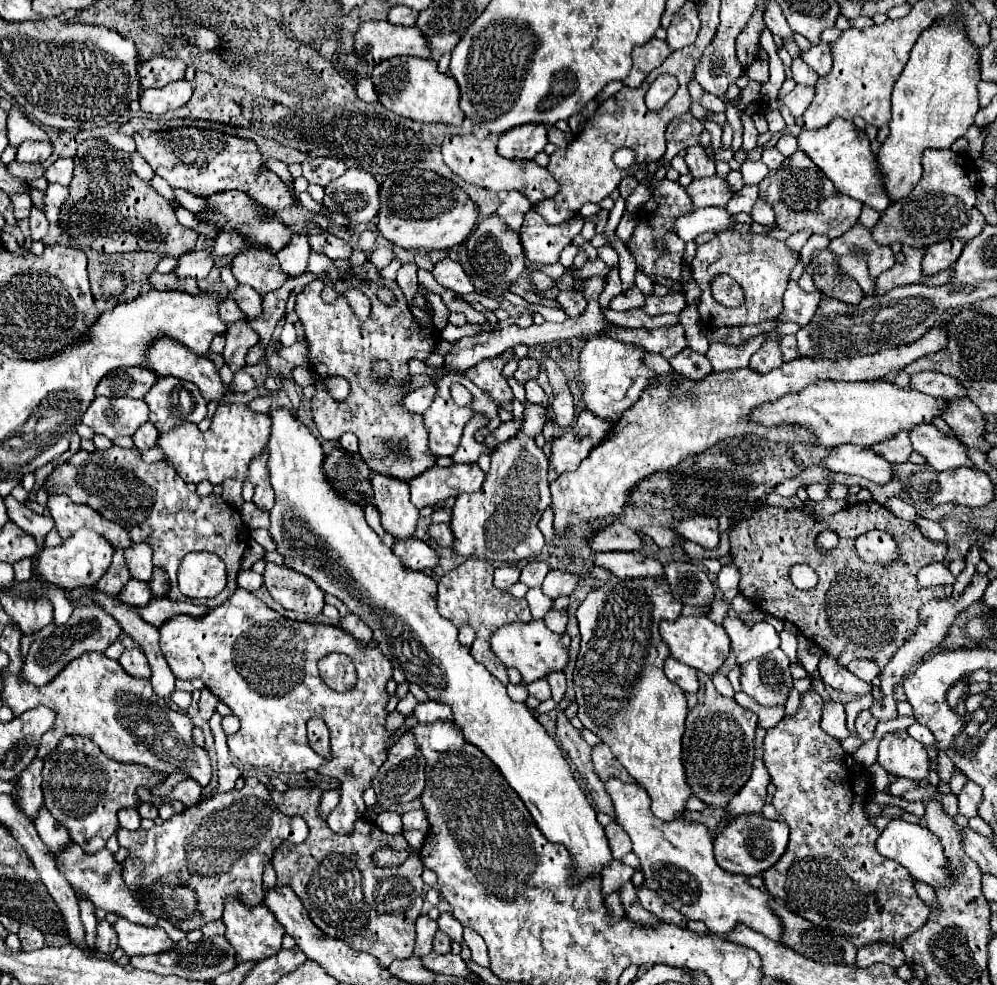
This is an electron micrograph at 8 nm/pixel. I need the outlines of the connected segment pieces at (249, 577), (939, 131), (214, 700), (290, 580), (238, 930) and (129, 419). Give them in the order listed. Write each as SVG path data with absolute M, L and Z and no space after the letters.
M250 569L250 571L242 571L242 573L238 575L238 587L254 593L256 589L262 587L262 575L258 575L258 573L252 571L252 569Z
M944 19L944 21L936 23L936 25L932 25L930 29L926 29L926 31L918 37L916 45L912 47L912 51L910 51L910 59L908 59L904 71L900 73L898 81L894 83L894 91L892 91L892 119L890 119L890 123L888 123L890 135L886 137L886 141L882 143L882 147L880 147L878 155L876 155L876 163L878 163L878 169L880 169L880 175L882 175L882 181L884 181L884 189L886 189L886 195L888 195L888 199L890 199L890 203L896 203L896 201L908 197L908 195L912 193L912 189L916 187L916 183L920 181L920 177L922 177L922 151L924 151L924 149L928 149L928 147L950 149L950 145L952 145L958 137L962 137L962 135L966 133L966 129L974 123L974 115L976 115L978 109L980 109L980 105L978 105L978 89L976 89L976 85L980 83L978 53L980 53L980 49L968 41L968 37L966 37L966 33L964 33L964 27L962 27L960 23L954 23L952 19Z
M202 689L202 697L198 701L198 709L202 717L210 717L218 705L218 697L210 689Z
M266 563L264 585L272 599L284 609L304 615L320 615L324 609L324 593L316 583L312 583L312 579L304 579L304 575L296 575L296 571L288 567Z
M228 899L228 903L224 905L224 917L222 917L222 921L226 925L224 937L228 939L228 943L236 951L236 963L260 961L264 957L270 957L270 955L274 955L274 953L280 951L284 927L276 921L276 917L272 915L272 911L264 903L260 903L260 905L256 905L256 907L250 909L250 907L244 907L242 903L236 903L236 899Z
M96 397L82 419L82 423L92 427L94 433L104 435L108 439L116 439L120 435L132 437L136 429L146 421L148 421L146 401L130 397L118 399Z

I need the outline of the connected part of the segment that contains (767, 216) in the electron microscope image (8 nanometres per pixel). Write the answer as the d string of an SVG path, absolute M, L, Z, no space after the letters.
M758 197L756 203L754 203L754 207L752 207L752 219L754 219L756 223L762 223L762 225L774 223L772 207L768 207L768 203L766 203L762 197Z

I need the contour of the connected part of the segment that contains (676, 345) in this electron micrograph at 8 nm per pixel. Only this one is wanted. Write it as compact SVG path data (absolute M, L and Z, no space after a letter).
M608 323L606 334L624 343L634 343L642 345L644 349L652 353L660 353L666 359L672 359L686 347L686 337L684 329L680 323L670 325L670 327L658 327L658 329L626 329L612 323Z

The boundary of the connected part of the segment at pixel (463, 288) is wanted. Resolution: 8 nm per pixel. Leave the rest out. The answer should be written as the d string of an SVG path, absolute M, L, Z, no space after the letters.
M452 259L438 261L434 265L434 269L432 269L432 275L434 275L434 279L440 285L452 289L458 295L464 295L464 293L472 293L474 291L474 285L470 283L470 279L468 279L466 271L462 269L462 265L456 263L456 261L452 261Z

